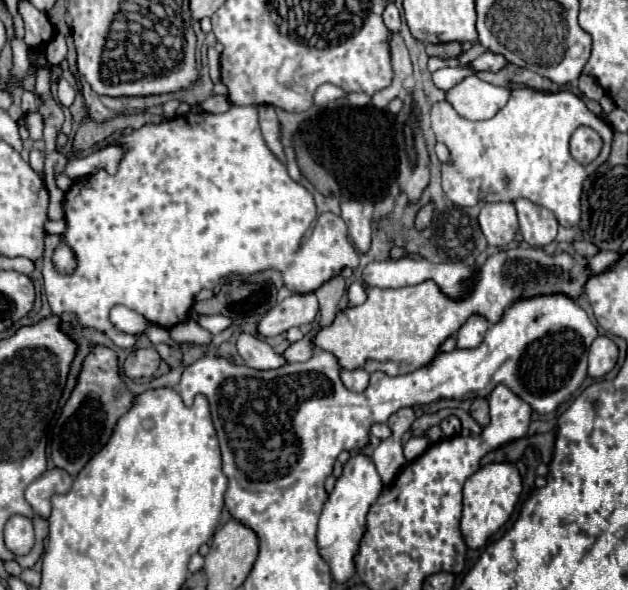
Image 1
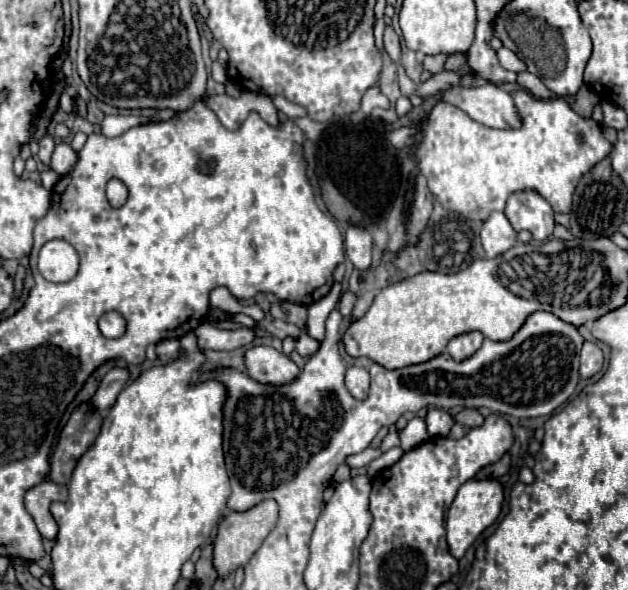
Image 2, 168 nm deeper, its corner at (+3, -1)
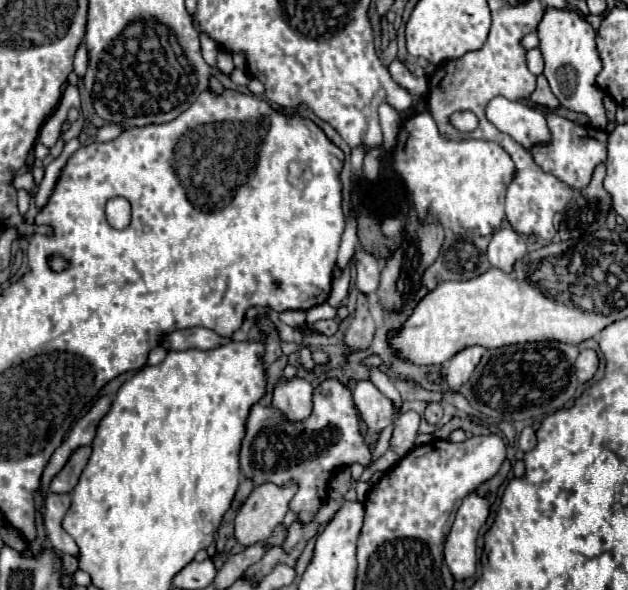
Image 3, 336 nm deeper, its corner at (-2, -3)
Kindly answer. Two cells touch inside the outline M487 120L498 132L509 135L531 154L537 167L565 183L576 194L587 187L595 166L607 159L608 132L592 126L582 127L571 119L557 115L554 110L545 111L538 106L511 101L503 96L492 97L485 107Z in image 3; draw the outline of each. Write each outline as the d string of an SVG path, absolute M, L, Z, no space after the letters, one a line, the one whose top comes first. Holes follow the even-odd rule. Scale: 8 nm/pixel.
M503 96L492 97L487 102L485 113L487 120L498 132L509 135L523 148L544 143L550 138L550 132L544 118L545 109L511 101Z
M554 110L545 111L544 118L550 138L526 150L541 171L553 175L578 194L591 181L595 166L604 163L607 159L608 132L594 129L592 126L582 127L567 117L557 115Z

